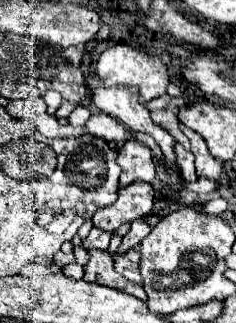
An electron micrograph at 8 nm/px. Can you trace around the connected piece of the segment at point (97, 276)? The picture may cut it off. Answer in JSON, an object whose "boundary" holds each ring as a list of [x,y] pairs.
{"boundary":[[[90,249],[90,261],[84,267],[84,279],[90,283],[100,283],[100,285],[124,291],[128,295],[134,295],[134,297],[146,301],[146,291],[142,289],[142,285],[136,285],[136,283],[124,279],[120,273],[116,273],[110,251]]]}

